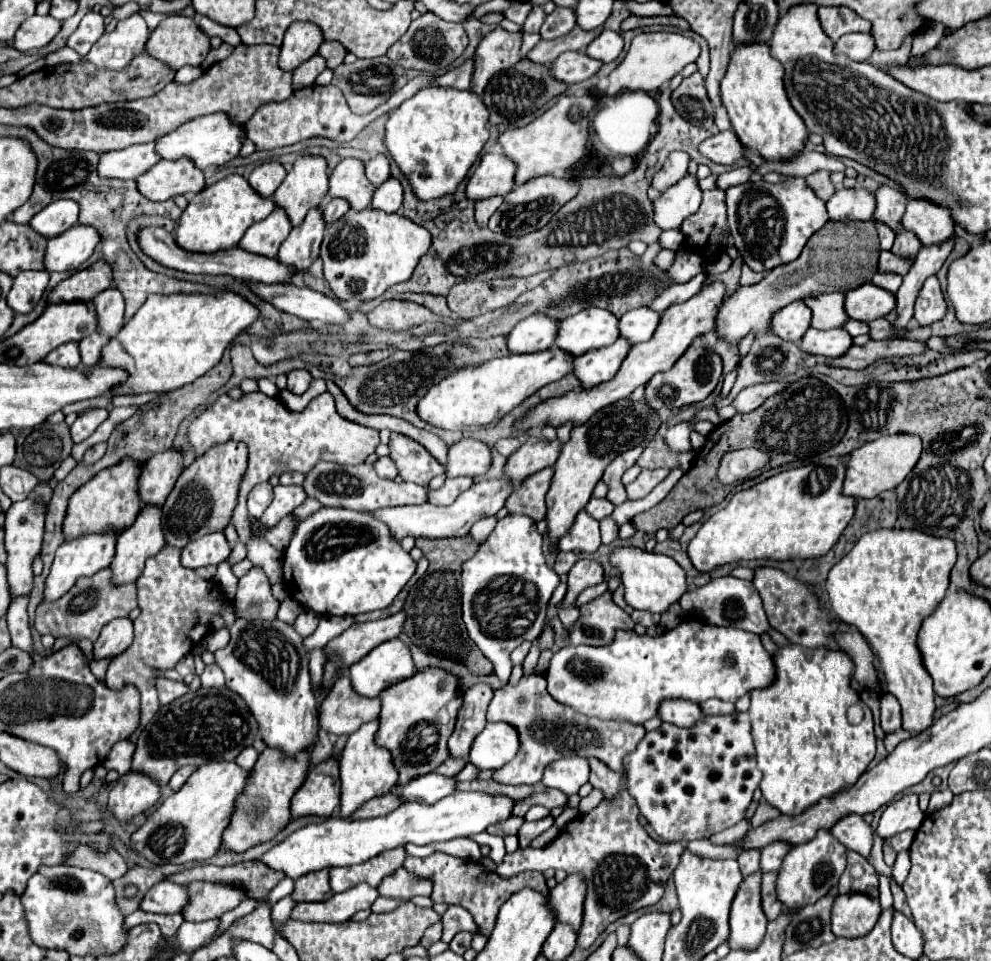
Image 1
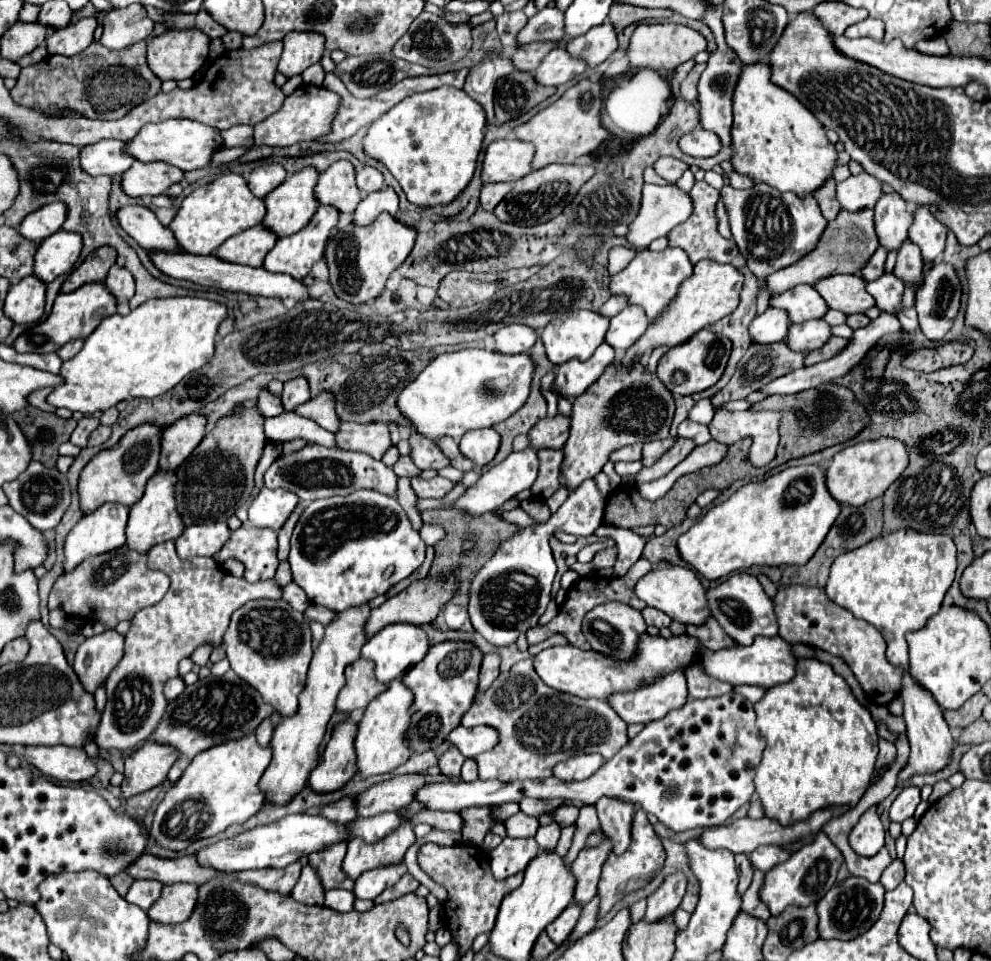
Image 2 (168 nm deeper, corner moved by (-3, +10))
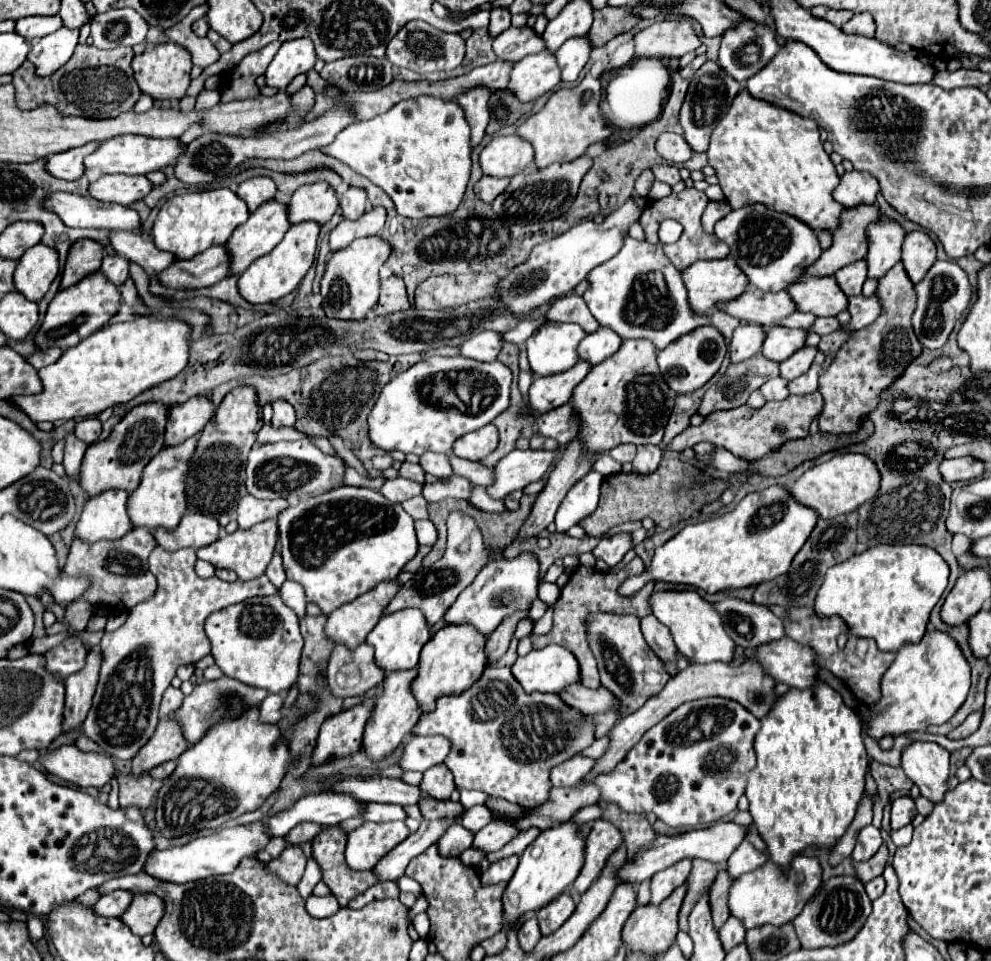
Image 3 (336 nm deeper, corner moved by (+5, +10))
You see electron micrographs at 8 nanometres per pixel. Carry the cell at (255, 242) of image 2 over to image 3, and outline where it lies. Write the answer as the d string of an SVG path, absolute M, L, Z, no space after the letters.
M213 246L189 260L179 260L173 268L157 274L157 280L173 290L197 290L213 286L229 272L229 258L225 246Z

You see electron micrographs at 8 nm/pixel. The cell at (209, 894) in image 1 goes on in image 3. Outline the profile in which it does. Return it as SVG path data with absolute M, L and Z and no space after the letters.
M135 894L129 908L119 916L135 936L151 934L161 920L165 904L155 894Z

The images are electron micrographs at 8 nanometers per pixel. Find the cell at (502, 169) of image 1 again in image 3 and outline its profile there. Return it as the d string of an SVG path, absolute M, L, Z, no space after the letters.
M517 134L495 136L481 152L483 174L511 178L533 162L533 148Z

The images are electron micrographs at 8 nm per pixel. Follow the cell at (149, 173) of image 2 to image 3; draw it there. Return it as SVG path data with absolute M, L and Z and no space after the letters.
M107 174L89 184L89 194L99 202L115 202L129 206L143 200L151 192L151 182L145 176Z

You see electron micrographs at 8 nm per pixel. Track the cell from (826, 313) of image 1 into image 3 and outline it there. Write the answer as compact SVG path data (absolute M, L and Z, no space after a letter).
M747 290L739 298L733 298L725 304L717 304L717 310L727 312L747 324L773 324L789 314L795 312L793 302L785 290L781 292L761 292L761 290Z

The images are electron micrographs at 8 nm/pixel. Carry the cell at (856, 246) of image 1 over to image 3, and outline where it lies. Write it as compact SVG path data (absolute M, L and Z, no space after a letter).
M875 204L843 210L839 228L833 232L833 246L821 254L821 260L817 260L807 274L833 276L843 266L863 260L867 256L867 226L869 222L877 222L879 216Z

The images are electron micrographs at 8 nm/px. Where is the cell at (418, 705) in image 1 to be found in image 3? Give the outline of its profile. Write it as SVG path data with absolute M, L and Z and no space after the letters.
M449 624L433 634L433 638L423 646L419 676L413 680L413 694L419 700L423 712L433 710L439 696L459 694L479 680L481 672L487 668L485 640L487 638L469 624Z

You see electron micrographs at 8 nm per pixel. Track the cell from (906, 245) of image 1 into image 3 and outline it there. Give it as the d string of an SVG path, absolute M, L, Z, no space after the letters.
M901 262L879 280L875 296L881 300L881 318L869 324L869 328L849 336L849 340L835 354L831 366L823 370L819 378L819 392L825 400L823 412L819 416L821 432L835 436L857 432L863 418L867 418L869 412L877 408L881 392L885 392L885 388L889 388L893 380L905 372L907 364L911 364L923 350L911 326L911 314L915 312L917 298Z

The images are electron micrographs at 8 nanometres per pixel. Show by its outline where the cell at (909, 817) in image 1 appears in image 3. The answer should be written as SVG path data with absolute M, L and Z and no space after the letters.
M897 798L897 800L893 800L891 806L893 806L891 808L891 830L899 830L899 828L911 824L911 820L917 814L915 802L911 798Z

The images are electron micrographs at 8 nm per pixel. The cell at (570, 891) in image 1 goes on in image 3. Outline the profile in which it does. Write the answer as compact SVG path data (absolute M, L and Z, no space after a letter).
M603 818L593 824L587 836L587 844L585 844L585 866L571 886L573 896L583 894L597 880L605 862L621 844L623 844L623 836L615 824Z

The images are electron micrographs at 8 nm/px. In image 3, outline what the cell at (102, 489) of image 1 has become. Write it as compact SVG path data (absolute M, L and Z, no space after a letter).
M149 402L129 410L105 440L99 440L87 448L81 464L81 488L89 496L97 496L109 488L133 492L141 482L143 468L165 444L165 426L167 408L163 404Z

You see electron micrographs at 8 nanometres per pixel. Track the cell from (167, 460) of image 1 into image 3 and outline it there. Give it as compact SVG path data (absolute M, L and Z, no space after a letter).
M193 396L185 404L169 410L169 422L165 432L165 444L179 444L189 436L195 436L211 420L215 412L213 402L207 396Z

